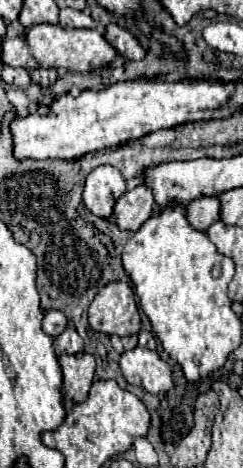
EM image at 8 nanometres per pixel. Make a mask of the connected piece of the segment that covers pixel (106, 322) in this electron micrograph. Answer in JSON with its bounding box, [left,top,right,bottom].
[89,281,141,337]

